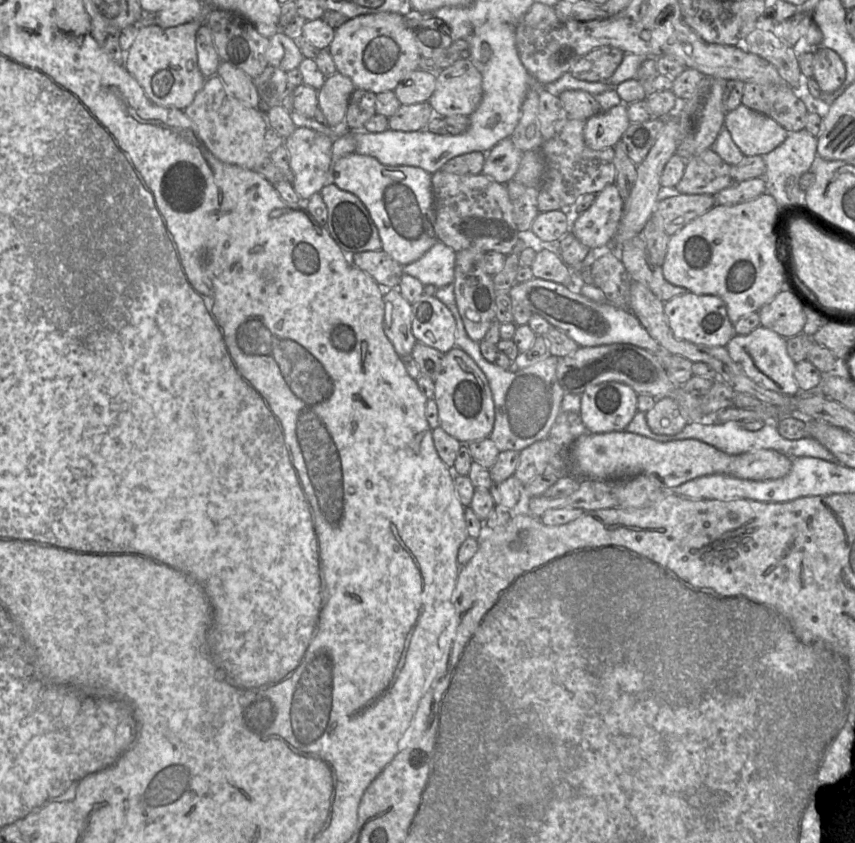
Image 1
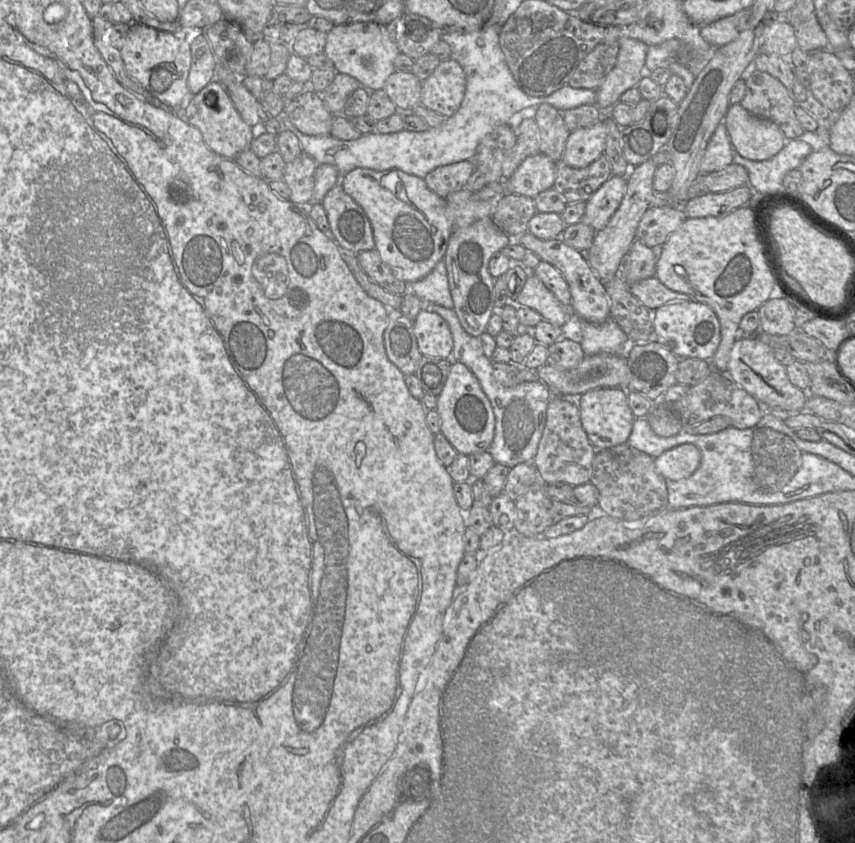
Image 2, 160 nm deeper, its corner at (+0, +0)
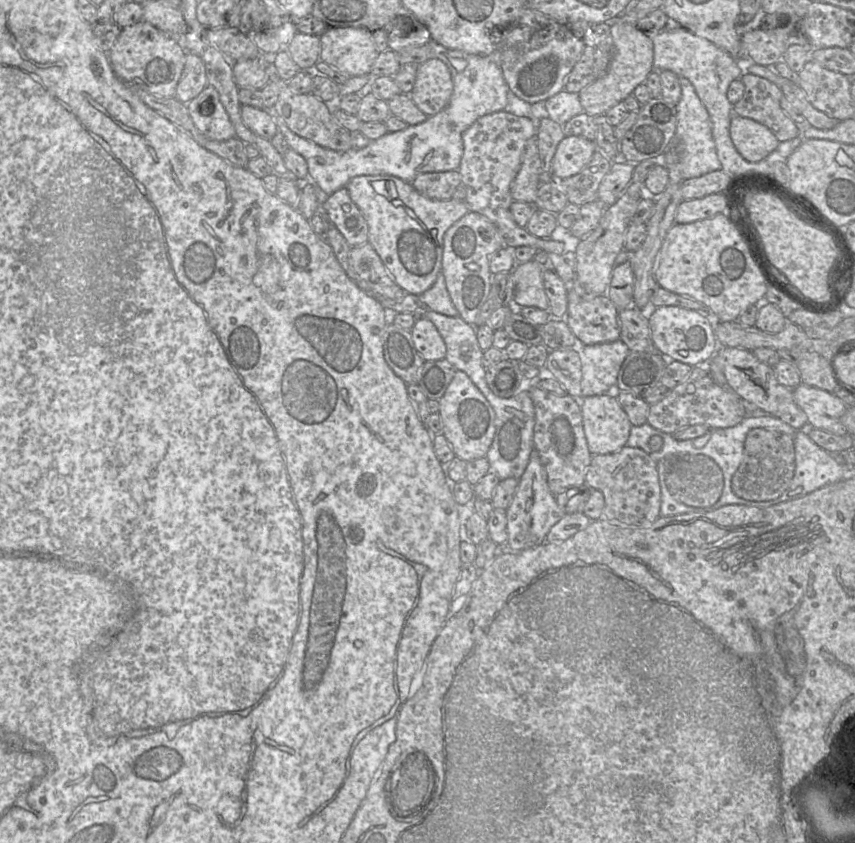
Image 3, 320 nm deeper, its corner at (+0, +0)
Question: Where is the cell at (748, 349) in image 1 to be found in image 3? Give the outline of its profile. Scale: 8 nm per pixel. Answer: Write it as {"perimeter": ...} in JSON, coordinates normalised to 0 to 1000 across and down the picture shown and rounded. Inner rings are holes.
{"perimeter":[[[840,410],[837,421],[839,433],[847,442],[851,459],[863,467],[873,479],[911,496],[931,510],[943,507],[945,496],[930,478],[927,461],[920,460],[909,452],[903,434],[888,428],[880,416],[869,413]]]}

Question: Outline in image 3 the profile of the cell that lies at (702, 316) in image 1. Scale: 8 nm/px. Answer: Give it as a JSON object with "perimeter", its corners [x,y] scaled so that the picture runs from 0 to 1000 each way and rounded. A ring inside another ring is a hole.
{"perimeter":[[[794,363],[759,364],[757,368],[760,399],[765,413],[781,427],[809,435],[826,434],[840,414],[835,380],[828,371]]]}

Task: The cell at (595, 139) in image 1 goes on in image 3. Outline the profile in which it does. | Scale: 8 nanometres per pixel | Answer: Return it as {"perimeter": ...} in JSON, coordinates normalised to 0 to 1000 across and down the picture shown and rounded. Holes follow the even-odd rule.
{"perimeter":[[[661,161],[646,189],[646,208],[650,214],[658,214],[678,205],[697,178],[696,167],[680,161]]]}

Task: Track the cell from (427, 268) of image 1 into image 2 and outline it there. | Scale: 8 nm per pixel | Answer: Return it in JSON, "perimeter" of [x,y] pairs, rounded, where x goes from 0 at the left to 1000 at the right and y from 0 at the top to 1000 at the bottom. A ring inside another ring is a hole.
{"perimeter":[[[519,307],[515,308],[498,329],[476,337],[477,346],[483,348],[494,357],[502,357],[520,365],[530,367],[531,359]]]}

